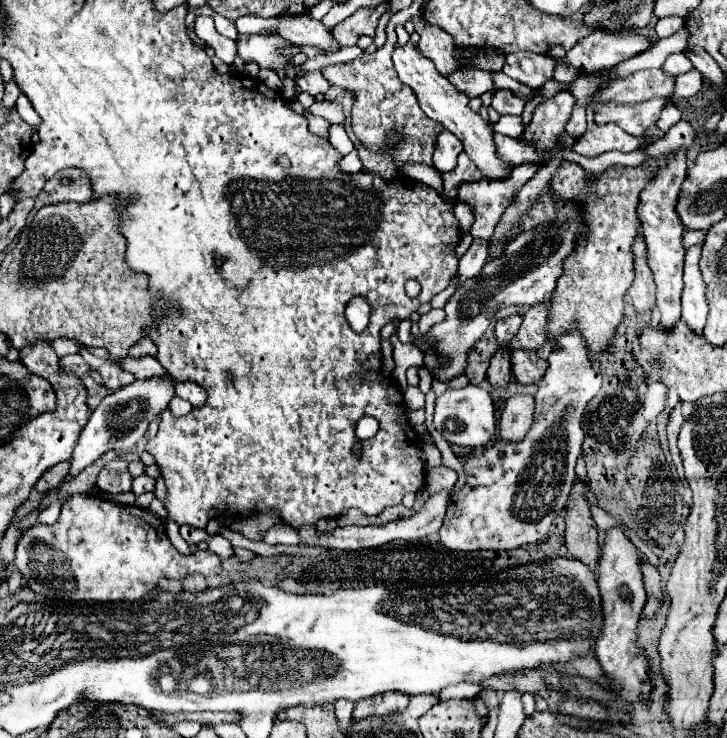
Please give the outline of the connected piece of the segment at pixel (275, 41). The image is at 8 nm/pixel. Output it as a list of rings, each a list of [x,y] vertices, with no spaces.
[[[255,34],[255,36],[239,36],[237,52],[243,60],[255,60],[261,68],[285,68],[287,58],[279,54],[279,48],[289,46],[277,34]]]

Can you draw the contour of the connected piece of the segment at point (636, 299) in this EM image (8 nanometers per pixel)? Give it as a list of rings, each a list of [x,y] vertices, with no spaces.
[[[637,234],[633,240],[633,264],[635,280],[627,294],[631,296],[637,312],[649,312],[655,306],[655,282],[647,266],[647,248],[641,234]]]

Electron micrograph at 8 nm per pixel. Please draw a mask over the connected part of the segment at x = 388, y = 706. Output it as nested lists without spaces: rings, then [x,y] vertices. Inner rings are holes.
[[[387,692],[383,696],[371,696],[367,700],[359,700],[353,710],[353,718],[365,718],[367,714],[395,714],[403,712],[409,704],[409,696],[403,692]]]

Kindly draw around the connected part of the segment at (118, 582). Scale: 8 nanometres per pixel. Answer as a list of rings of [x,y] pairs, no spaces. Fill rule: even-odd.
[[[75,494],[67,500],[55,524],[29,528],[19,540],[15,566],[35,594],[51,600],[85,602],[133,602],[151,592],[161,578],[183,580],[197,572],[203,576],[221,572],[219,556],[209,550],[189,554],[175,550],[161,518],[153,512],[87,494]]]

